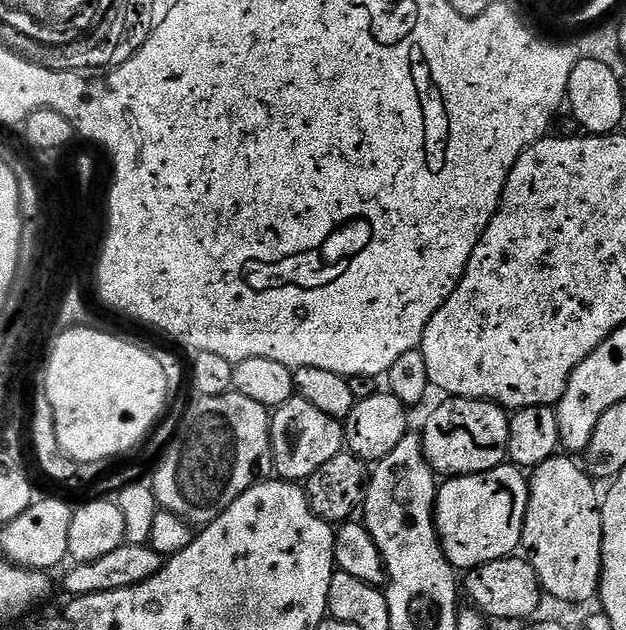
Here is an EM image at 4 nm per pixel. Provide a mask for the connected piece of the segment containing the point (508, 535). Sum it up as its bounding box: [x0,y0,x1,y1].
[435,464,529,572]

